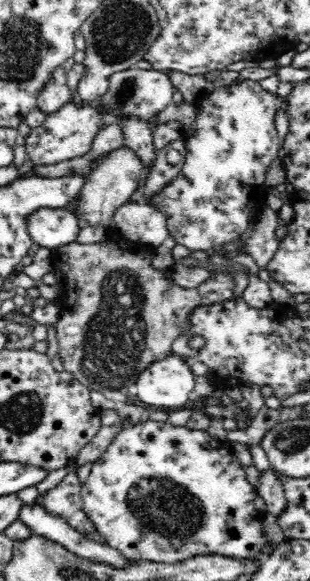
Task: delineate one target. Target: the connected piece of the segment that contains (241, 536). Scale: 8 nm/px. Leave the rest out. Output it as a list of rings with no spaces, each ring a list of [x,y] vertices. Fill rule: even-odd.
[[[146,421],[137,425],[125,425],[120,434],[108,446],[99,459],[93,462],[92,469],[80,488],[83,512],[87,514],[95,531],[105,539],[110,548],[119,550],[125,558],[131,561],[149,561],[159,564],[175,564],[195,556],[225,556],[235,559],[257,559],[257,556],[273,546],[271,539],[263,527],[263,515],[257,511],[255,500],[255,486],[245,477],[245,470],[241,461],[228,448],[226,443],[215,440],[204,430],[189,429],[185,426],[173,426],[163,421]]]

